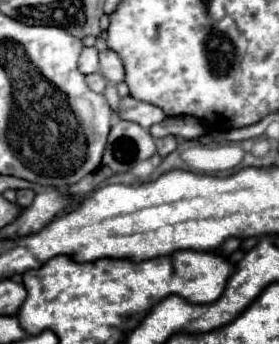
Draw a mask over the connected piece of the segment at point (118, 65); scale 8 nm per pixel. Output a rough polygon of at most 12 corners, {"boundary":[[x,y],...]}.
{"boundary":[[114,50],[100,52],[100,74],[112,84],[124,80]]}

